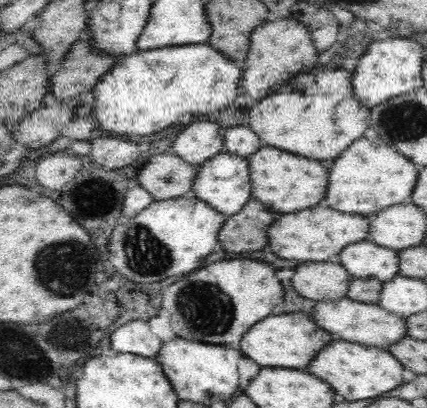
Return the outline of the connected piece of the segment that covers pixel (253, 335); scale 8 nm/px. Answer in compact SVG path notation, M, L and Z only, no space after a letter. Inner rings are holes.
M276 312L276 317L266 317L258 321L243 337L238 343L238 349L258 365L292 369L306 367L322 347L335 339L331 333L328 335L327 331L320 329L308 313L280 312Z

